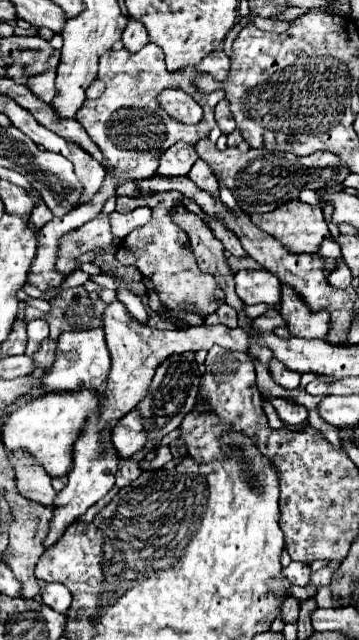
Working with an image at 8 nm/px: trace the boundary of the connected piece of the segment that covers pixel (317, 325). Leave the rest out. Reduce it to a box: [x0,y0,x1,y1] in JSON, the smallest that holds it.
[281,285,329,339]

